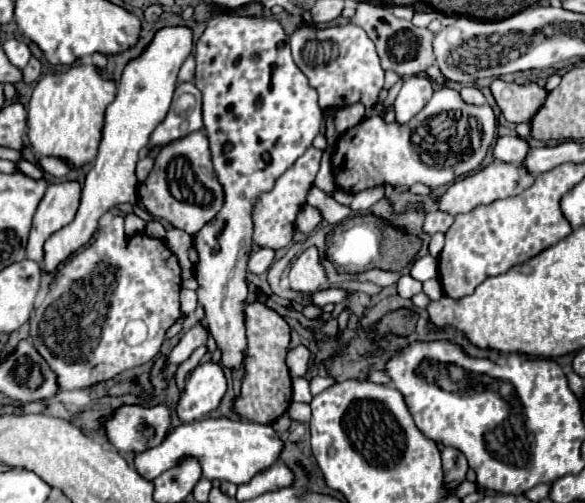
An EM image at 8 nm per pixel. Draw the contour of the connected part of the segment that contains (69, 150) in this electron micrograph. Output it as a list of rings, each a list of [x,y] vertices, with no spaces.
[[[72,66],[64,74],[44,76],[28,104],[28,142],[34,154],[56,156],[74,170],[84,168],[96,158],[102,138],[102,116],[114,100],[116,84],[98,74],[94,66]]]

